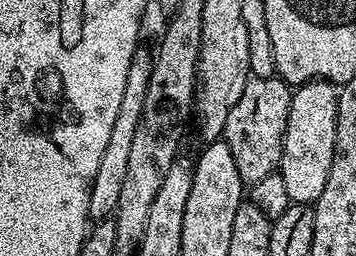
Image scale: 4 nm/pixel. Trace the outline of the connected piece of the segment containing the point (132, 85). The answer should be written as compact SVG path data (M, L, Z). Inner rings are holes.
M144 45L137 46L136 52L132 54L130 70L126 72L126 90L122 92L122 105L118 109L117 119L114 120L114 129L110 129L110 142L102 152L102 161L98 165L98 173L90 189L88 213L93 220L101 221L109 218L118 205L118 197L122 193L122 184L130 162L130 145L134 141L134 129L138 129L142 105L146 105L146 85L150 85L153 58L153 52L147 51Z

